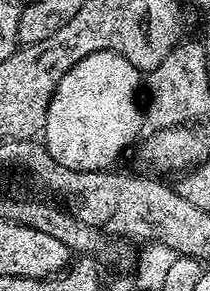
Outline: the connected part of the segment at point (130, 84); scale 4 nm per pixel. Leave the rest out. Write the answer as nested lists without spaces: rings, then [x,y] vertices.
[[[92,52],[92,56],[84,56],[56,84],[56,92],[46,109],[44,145],[52,160],[80,172],[111,169],[113,162],[139,141],[144,130],[138,86],[140,90],[140,71],[128,64],[124,56],[116,52]]]

